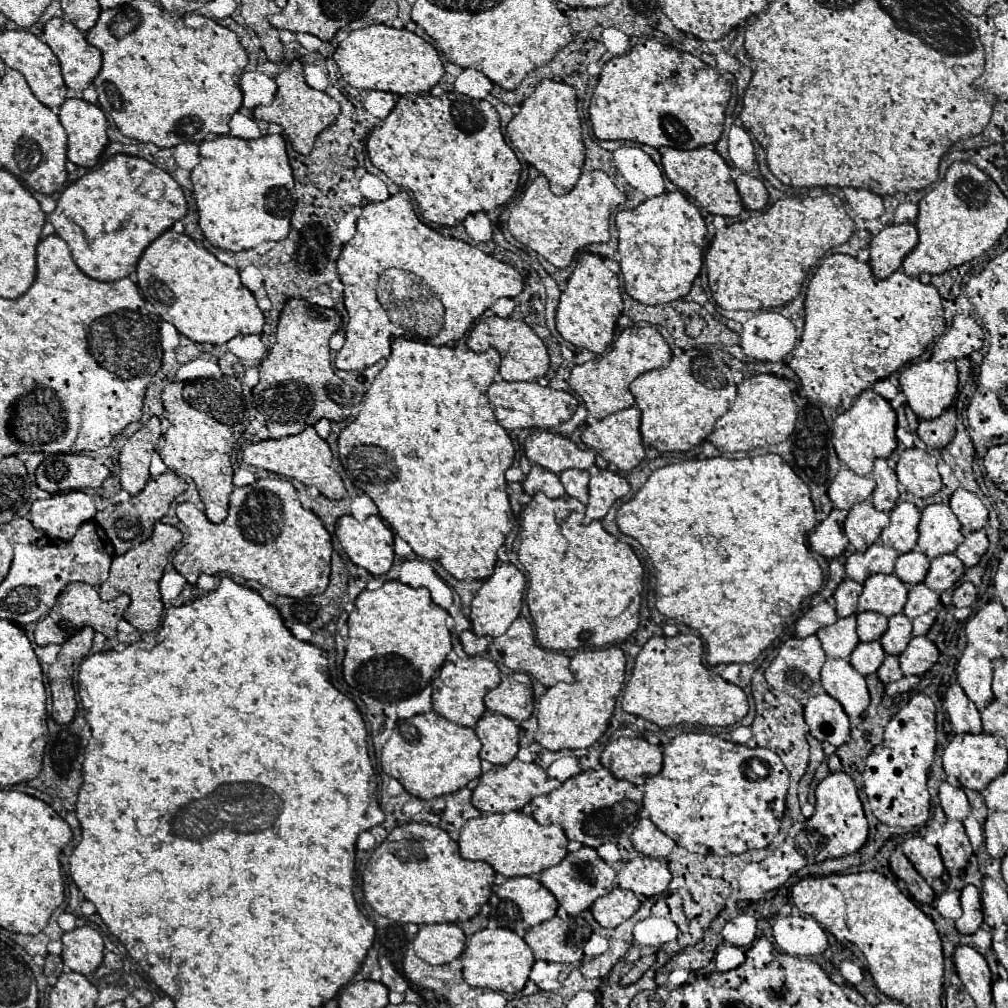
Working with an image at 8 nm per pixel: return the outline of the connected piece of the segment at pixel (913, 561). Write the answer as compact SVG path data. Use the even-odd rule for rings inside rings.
M910 549L908 553L900 553L898 555L896 565L894 565L894 573L902 581L914 583L914 581L922 579L922 575L926 571L926 565L928 565L928 555L918 551L918 549Z

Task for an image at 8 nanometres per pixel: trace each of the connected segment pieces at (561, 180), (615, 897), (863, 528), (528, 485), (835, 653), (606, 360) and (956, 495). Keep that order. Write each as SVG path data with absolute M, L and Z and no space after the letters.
M544 77L542 83L528 95L528 99L520 105L520 111L506 125L506 135L512 147L534 165L544 177L548 177L550 187L556 195L568 193L582 173L584 145L582 145L582 129L576 113L576 89L568 83Z
M614 887L608 895L602 895L594 901L590 913L600 927L616 927L626 921L638 907L638 897L628 891Z
M868 499L856 501L852 509L848 509L846 519L842 521L842 531L854 549L864 549L870 545L878 531L888 523L888 513L876 509Z
M532 465L530 473L522 481L522 489L528 495L534 495L538 491L546 493L548 497L564 497L566 495L560 479L554 473L550 473L548 469L540 467L540 465Z
M848 613L848 617L838 617L834 623L822 625L816 635L828 657L848 657L860 639L856 633L856 615Z
M638 323L634 327L626 327L614 341L612 349L598 359L590 359L580 363L570 373L570 387L584 399L584 405L594 419L604 419L610 413L626 409L634 403L634 397L628 393L630 383L644 371L658 369L668 365L672 359L672 351L666 339L652 329L648 323Z
M958 487L948 497L948 505L968 531L982 527L988 519L988 511L984 507L984 501L974 491L970 491L966 487Z

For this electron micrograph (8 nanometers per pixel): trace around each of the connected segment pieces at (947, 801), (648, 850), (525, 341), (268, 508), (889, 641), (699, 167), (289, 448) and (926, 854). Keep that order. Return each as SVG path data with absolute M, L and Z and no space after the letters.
M940 781L938 785L938 801L946 815L962 819L968 813L968 797L960 785L952 785L948 781Z
M642 819L638 823L638 827L634 829L630 841L632 841L632 847L638 853L648 855L648 857L658 857L658 859L666 859L674 849L674 843L664 833L660 833L652 825L650 819Z
M482 317L474 329L468 333L468 341L466 345L472 351L484 351L490 347L496 347L502 355L502 363L500 363L500 375L504 379L516 379L516 381L534 381L540 375L544 375L546 367L548 367L548 357L544 351L544 343L542 339L522 321L512 319L512 317Z
M268 477L268 479L258 479L258 481L254 481L254 483L248 485L248 487L236 487L236 489L232 491L232 495L230 495L228 517L226 517L224 521L220 521L220 523L210 523L210 521L206 519L206 515L204 515L202 511L194 509L194 505L188 503L188 501L186 501L186 503L180 503L180 505L176 507L176 515L178 515L178 519L180 519L180 521L186 525L186 529L188 529L186 545L180 549L180 561L176 561L176 563L182 567L180 571L184 573L184 577L186 577L188 583L196 583L196 579L198 579L202 573L206 573L206 575L238 575L238 577L244 577L244 579L248 579L248 581L260 583L260 585L272 589L272 591L278 593L278 595L288 595L288 597L318 595L318 593L324 591L324 587L326 587L326 583L328 583L328 575L330 575L330 555L332 555L330 535L328 535L328 531L318 523L316 515L300 505L298 493L296 493L296 489L292 487L292 483L290 483L288 479L282 479L282 477Z
M892 613L888 617L888 629L880 633L878 641L884 647L886 653L898 653L910 639L910 629L912 629L912 619L906 613Z
M708 147L668 149L662 155L662 167L664 167L666 177L678 189L684 189L688 195L692 195L704 211L708 211L712 215L722 215L722 217L736 217L744 209L742 201L734 189L736 171L714 149L708 149Z
M314 427L304 429L304 433L250 443L250 445L244 447L240 457L246 465L266 469L266 471L278 473L278 475L288 477L288 479L296 479L296 481L300 481L302 485L308 485L308 487L312 485L332 501L340 501L347 495L341 477L331 467L333 461L331 449L326 441L322 441L316 435Z
M922 837L904 839L900 849L926 879L940 877L946 871L946 865L938 853L938 847L926 843Z

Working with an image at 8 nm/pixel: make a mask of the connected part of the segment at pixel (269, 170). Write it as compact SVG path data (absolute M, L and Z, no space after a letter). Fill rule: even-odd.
M214 135L210 139L204 139L200 143L200 161L198 161L196 169L192 169L192 191L194 191L194 199L198 205L200 229L214 247L238 253L242 249L256 249L264 241L280 241L290 231L290 215L294 209L294 177L292 177L292 167L288 163L288 157L284 151L284 139L280 135L260 135L256 139L238 139L238 137L230 137L230 135Z

